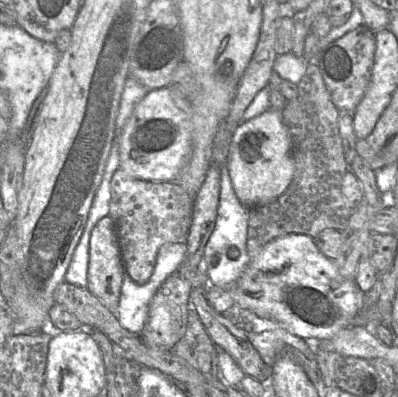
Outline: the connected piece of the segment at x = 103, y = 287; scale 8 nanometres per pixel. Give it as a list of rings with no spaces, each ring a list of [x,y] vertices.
[[[109,215],[96,223],[89,246],[87,288],[116,315],[125,269],[114,222]]]

